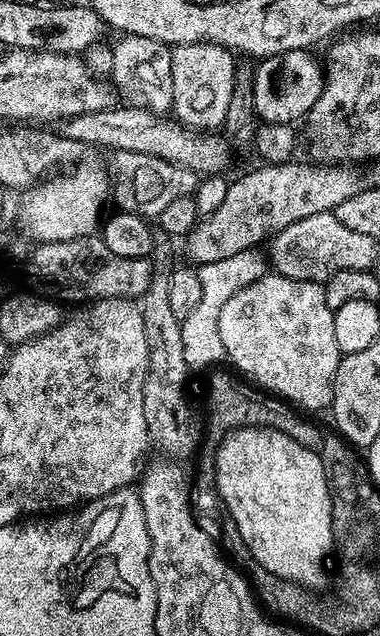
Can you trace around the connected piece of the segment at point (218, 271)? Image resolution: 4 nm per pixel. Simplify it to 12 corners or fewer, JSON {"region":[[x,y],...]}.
{"region":[[251,249],[199,265],[202,297],[181,322],[186,365],[225,362],[218,316],[265,275]]}

